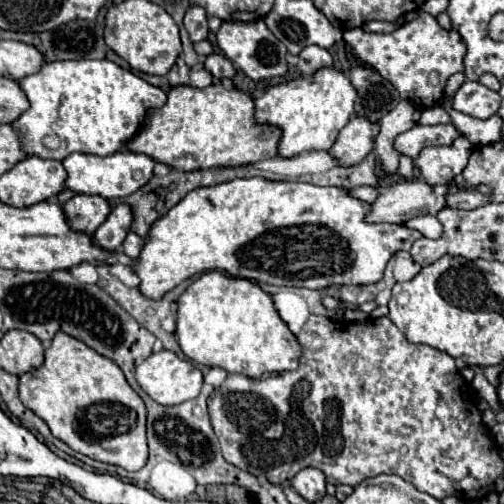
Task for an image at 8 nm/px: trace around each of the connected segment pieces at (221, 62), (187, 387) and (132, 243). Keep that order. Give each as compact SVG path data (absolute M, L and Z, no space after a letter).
M213 53L213 55L209 55L207 59L205 59L205 69L213 75L213 77L217 77L217 79L223 79L223 77L227 77L227 79L231 79L233 75L235 75L235 67L233 67L233 63L225 57L225 55L221 55L221 53Z
M161 351L161 353L153 353L149 359L145 359L135 373L135 379L139 383L139 387L159 405L179 405L183 401L195 399L201 391L203 385L203 375L201 371L187 359L179 359L175 353L171 351Z
M127 233L125 241L123 241L123 251L125 255L129 255L131 259L137 259L137 255L141 253L141 247L143 247L143 239L135 233Z

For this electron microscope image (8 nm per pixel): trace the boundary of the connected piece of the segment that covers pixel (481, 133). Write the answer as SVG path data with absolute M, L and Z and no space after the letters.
M445 99L443 107L449 111L455 129L463 137L467 137L475 147L479 147L479 145L491 145L491 143L499 141L499 137L501 137L501 125L503 125L503 121L501 121L499 115L493 115L485 123L485 121L479 121L475 117L469 117L469 115L463 115L463 113L455 111L451 107L451 99Z

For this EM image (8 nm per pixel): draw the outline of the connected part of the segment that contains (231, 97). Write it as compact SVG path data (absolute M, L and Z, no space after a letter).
M219 81L203 89L181 85L167 93L167 103L163 107L147 109L139 133L135 133L125 147L131 153L143 153L157 163L181 171L237 167L271 159L277 155L281 131L269 125L257 125L253 115L255 103L249 93L225 89Z

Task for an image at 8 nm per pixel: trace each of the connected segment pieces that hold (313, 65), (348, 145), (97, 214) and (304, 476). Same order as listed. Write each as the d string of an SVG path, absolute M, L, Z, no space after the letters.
M309 45L307 49L303 49L299 53L297 67L299 67L301 75L307 75L309 77L311 73L315 73L315 71L319 71L323 67L331 67L331 63L333 63L333 59L331 59L329 51L321 49L317 45Z
M365 117L351 119L339 133L329 155L339 161L339 165L357 165L363 161L375 145L379 133L379 123L371 123Z
M75 195L63 205L63 213L67 217L67 223L77 233L93 235L95 229L107 219L109 215L109 203L103 197L97 195Z
M301 469L293 479L291 487L309 503L319 503L325 497L325 475L319 469Z

